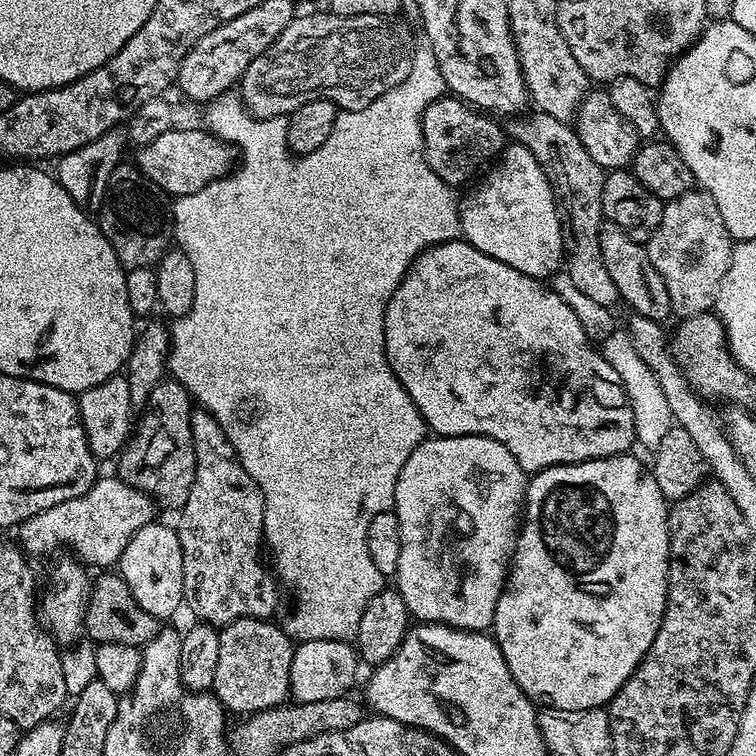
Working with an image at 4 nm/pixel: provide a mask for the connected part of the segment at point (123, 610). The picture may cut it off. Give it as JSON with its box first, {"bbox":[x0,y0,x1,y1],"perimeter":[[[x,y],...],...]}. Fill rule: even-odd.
{"bbox":[83,570,162,649],"perimeter":[[[104,570],[95,577],[90,588],[90,595],[84,613],[83,631],[88,632],[89,641],[101,644],[121,644],[143,649],[149,644],[162,627],[161,621],[154,614],[142,610],[142,606],[134,598],[130,586],[124,577],[112,570]]]}

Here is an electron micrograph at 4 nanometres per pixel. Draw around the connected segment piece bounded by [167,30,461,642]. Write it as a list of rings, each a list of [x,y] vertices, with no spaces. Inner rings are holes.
[[[420,30],[420,31],[417,31],[417,36],[416,36],[416,44],[415,44],[415,47],[413,47],[413,48],[412,48],[412,49],[411,49],[411,54],[412,54],[412,65],[411,65],[411,66],[410,66],[410,74],[406,74],[406,78],[405,78],[405,79],[404,79],[404,80],[401,80],[401,81],[400,81],[400,83],[398,83],[398,84],[395,84],[395,86],[394,86],[394,87],[393,87],[393,88],[390,88],[390,89],[388,89],[388,91],[387,91],[387,92],[384,92],[384,93],[383,93],[383,94],[382,94],[382,95],[381,95],[381,96],[380,96],[380,97],[378,97],[378,98],[377,98],[377,99],[376,99],[376,100],[375,100],[375,101],[374,101],[374,102],[370,102],[370,106],[366,106],[366,107],[365,107],[365,108],[363,108],[363,109],[362,109],[362,110],[358,110],[358,111],[357,111],[357,112],[346,112],[346,111],[343,111],[343,110],[340,110],[340,111],[337,111],[337,113],[336,113],[336,125],[335,125],[335,126],[334,126],[334,130],[330,130],[330,138],[326,138],[326,142],[322,142],[322,146],[318,146],[318,147],[317,147],[317,148],[315,148],[315,150],[313,150],[313,152],[305,152],[305,153],[303,153],[303,154],[300,154],[300,155],[296,155],[296,154],[294,154],[294,153],[293,153],[293,151],[292,151],[292,149],[291,149],[291,148],[289,148],[289,146],[288,146],[288,122],[287,122],[287,119],[285,119],[285,117],[282,117],[282,116],[275,116],[275,117],[274,117],[274,118],[262,118],[262,117],[261,117],[261,116],[254,116],[254,115],[252,115],[252,113],[251,113],[251,112],[249,112],[249,111],[247,111],[247,110],[246,110],[246,109],[245,109],[245,107],[244,107],[244,105],[243,105],[243,103],[242,103],[242,101],[241,101],[241,99],[240,99],[240,97],[239,97],[239,95],[236,95],[236,94],[225,94],[225,95],[222,95],[222,96],[217,96],[217,97],[216,97],[216,99],[215,99],[215,100],[213,100],[213,101],[211,101],[211,103],[209,103],[209,104],[208,104],[208,105],[207,105],[207,108],[208,108],[208,124],[207,124],[207,123],[206,123],[206,128],[207,128],[207,131],[209,131],[209,132],[213,132],[213,134],[214,134],[214,135],[216,135],[216,136],[218,136],[218,137],[220,137],[220,139],[221,139],[221,140],[227,140],[227,141],[228,141],[228,143],[229,143],[229,144],[231,144],[231,145],[233,145],[233,146],[235,146],[235,147],[236,147],[236,148],[237,148],[237,149],[238,149],[238,163],[237,163],[237,164],[236,164],[236,165],[235,165],[235,168],[234,168],[234,171],[233,171],[233,172],[232,172],[232,173],[231,173],[231,174],[229,174],[229,175],[226,175],[226,176],[221,176],[221,177],[220,177],[220,179],[218,179],[218,180],[211,180],[211,182],[210,182],[210,183],[208,183],[208,184],[207,184],[207,185],[206,185],[206,186],[202,186],[202,190],[198,190],[198,191],[197,191],[197,192],[195,192],[195,193],[194,193],[194,194],[186,194],[186,195],[185,195],[185,196],[178,196],[178,197],[175,197],[175,200],[174,200],[174,203],[173,203],[173,204],[172,204],[172,205],[171,205],[171,209],[172,209],[172,230],[173,230],[173,233],[174,233],[174,240],[175,240],[175,243],[176,243],[176,244],[177,244],[177,245],[178,245],[178,247],[179,247],[179,249],[180,249],[180,250],[182,250],[182,251],[184,251],[184,252],[185,252],[185,254],[186,254],[186,256],[187,256],[187,257],[188,257],[188,258],[190,258],[190,263],[191,263],[191,265],[192,265],[192,266],[194,266],[194,277],[196,277],[196,279],[195,279],[195,287],[194,287],[194,302],[193,302],[193,308],[192,308],[192,309],[190,309],[190,311],[189,311],[189,313],[188,313],[188,314],[186,314],[186,315],[185,315],[185,316],[184,316],[184,317],[178,317],[178,318],[176,318],[176,319],[173,319],[173,320],[172,320],[172,321],[171,321],[171,324],[170,324],[170,347],[169,347],[169,349],[168,349],[168,367],[167,367],[167,371],[168,371],[168,372],[169,372],[169,373],[170,373],[170,376],[171,376],[171,379],[174,379],[174,380],[177,380],[177,381],[178,381],[178,382],[179,382],[179,384],[181,384],[181,386],[182,386],[182,387],[184,387],[184,388],[187,388],[187,389],[188,389],[188,391],[189,391],[189,393],[190,393],[190,396],[191,396],[191,399],[192,399],[192,400],[193,400],[193,401],[196,401],[196,400],[198,400],[198,401],[199,401],[199,402],[200,402],[200,403],[202,403],[202,404],[199,404],[199,405],[202,405],[202,408],[203,408],[203,411],[205,411],[205,412],[208,412],[208,413],[210,413],[210,415],[211,415],[211,416],[212,416],[212,417],[213,417],[213,418],[215,418],[215,420],[216,420],[216,421],[217,421],[217,422],[218,422],[218,426],[222,426],[222,434],[226,434],[226,438],[227,438],[227,439],[228,439],[228,441],[229,441],[229,442],[230,442],[230,446],[234,446],[234,450],[235,450],[235,451],[236,451],[236,453],[237,453],[237,454],[238,454],[238,458],[239,458],[239,459],[240,459],[240,461],[241,461],[241,462],[242,462],[242,466],[243,466],[243,467],[244,467],[244,469],[245,469],[245,470],[246,470],[246,474],[250,474],[250,478],[254,478],[254,482],[255,482],[255,483],[256,483],[256,485],[258,485],[258,486],[259,486],[259,488],[260,488],[260,493],[261,493],[261,494],[262,494],[262,495],[263,495],[263,496],[264,496],[264,539],[265,539],[265,541],[266,541],[266,544],[267,544],[267,547],[269,547],[269,546],[270,546],[270,547],[272,547],[272,560],[273,560],[273,561],[272,561],[272,560],[271,560],[271,563],[272,563],[272,564],[273,564],[273,565],[274,565],[274,572],[275,572],[275,575],[276,575],[276,576],[277,576],[277,577],[279,577],[279,579],[280,579],[280,580],[281,580],[281,581],[283,581],[283,583],[284,583],[284,584],[285,584],[285,585],[287,585],[287,584],[286,584],[286,583],[288,583],[288,584],[289,584],[289,586],[290,586],[290,587],[292,587],[292,588],[296,588],[296,600],[297,600],[297,604],[296,604],[296,613],[294,613],[294,614],[293,614],[293,616],[292,616],[292,617],[290,617],[290,618],[289,618],[289,620],[288,620],[288,624],[287,624],[287,623],[286,623],[286,631],[287,631],[287,633],[288,633],[288,635],[289,635],[289,636],[291,636],[291,637],[292,637],[292,639],[293,639],[293,641],[296,641],[296,642],[299,642],[299,641],[301,641],[301,640],[346,640],[346,641],[351,641],[351,640],[352,640],[352,639],[353,639],[353,637],[355,637],[355,634],[356,634],[356,631],[357,631],[357,630],[358,630],[358,622],[362,622],[362,610],[366,610],[366,605],[367,605],[367,604],[368,604],[368,603],[369,603],[369,602],[370,602],[370,598],[374,598],[374,594],[378,594],[378,593],[379,593],[379,592],[381,592],[381,590],[383,590],[383,588],[384,588],[384,587],[385,587],[385,586],[386,586],[386,578],[385,578],[385,576],[384,576],[384,575],[382,575],[382,573],[381,573],[381,572],[380,572],[380,571],[379,571],[379,570],[378,570],[378,566],[374,566],[374,562],[373,562],[373,560],[371,560],[371,558],[370,558],[370,550],[366,550],[366,530],[367,530],[367,529],[368,529],[368,527],[369,527],[369,526],[370,526],[370,518],[374,518],[374,514],[378,514],[378,513],[379,513],[379,512],[386,512],[386,511],[389,511],[389,509],[391,509],[391,508],[392,508],[392,507],[393,507],[393,505],[394,505],[394,486],[395,486],[395,485],[396,485],[396,479],[397,479],[397,478],[398,478],[398,474],[399,474],[399,473],[400,473],[400,471],[401,471],[401,470],[402,470],[402,466],[406,466],[406,458],[410,458],[410,454],[411,454],[411,453],[412,453],[412,452],[413,452],[413,451],[414,451],[414,450],[415,450],[415,449],[416,449],[416,448],[417,448],[417,446],[418,446],[418,445],[419,445],[419,444],[420,444],[420,443],[421,443],[421,442],[422,442],[422,441],[423,441],[423,440],[425,440],[425,439],[426,439],[426,437],[427,437],[427,436],[428,436],[428,435],[429,435],[429,432],[430,432],[430,429],[429,429],[429,427],[428,427],[428,425],[427,425],[427,424],[425,424],[425,423],[424,423],[424,419],[423,419],[423,418],[422,418],[422,414],[421,414],[421,413],[420,413],[420,411],[418,411],[418,409],[417,409],[417,408],[416,408],[416,407],[415,407],[415,406],[414,406],[414,402],[413,402],[413,401],[412,401],[412,399],[411,399],[411,398],[410,398],[410,394],[409,394],[409,393],[408,393],[408,391],[406,391],[406,389],[404,389],[404,388],[403,388],[403,387],[402,387],[402,386],[401,386],[401,385],[400,385],[400,383],[399,383],[399,382],[398,382],[398,378],[397,378],[397,377],[396,377],[396,375],[395,375],[395,374],[394,374],[394,370],[390,370],[390,362],[389,362],[389,361],[388,361],[388,359],[387,359],[387,358],[386,358],[386,338],[385,338],[385,337],[384,337],[384,319],[385,319],[385,318],[386,318],[386,306],[387,306],[387,305],[388,305],[388,303],[389,303],[389,302],[390,302],[390,298],[391,298],[391,297],[392,297],[392,295],[393,295],[393,294],[394,294],[394,290],[398,290],[398,286],[399,286],[399,285],[400,285],[400,283],[401,283],[401,282],[402,282],[402,278],[403,278],[403,277],[404,277],[404,275],[405,275],[405,274],[407,274],[407,273],[408,273],[408,269],[409,269],[409,268],[411,268],[411,267],[412,267],[412,263],[414,263],[414,262],[415,262],[415,260],[416,260],[416,258],[417,258],[417,256],[419,256],[419,255],[420,255],[420,253],[421,253],[421,252],[423,252],[423,251],[424,251],[424,249],[426,249],[426,248],[430,248],[430,247],[432,247],[432,245],[433,245],[433,244],[444,244],[444,243],[446,243],[446,242],[447,242],[447,240],[455,240],[455,239],[457,239],[457,237],[459,237],[459,236],[460,236],[460,235],[461,235],[461,231],[460,231],[460,205],[459,205],[459,203],[458,203],[458,196],[455,196],[455,194],[454,194],[454,193],[452,193],[452,192],[455,192],[455,191],[454,191],[454,188],[453,188],[453,185],[451,185],[451,184],[447,184],[447,183],[446,183],[446,182],[442,182],[442,178],[438,178],[438,174],[434,174],[434,170],[430,170],[430,166],[429,166],[429,165],[428,165],[428,159],[426,159],[426,158],[425,158],[425,156],[424,156],[424,139],[423,139],[423,138],[422,138],[422,122],[421,122],[421,121],[420,121],[420,118],[421,118],[421,116],[423,116],[423,114],[424,114],[424,111],[425,111],[425,110],[426,110],[426,106],[430,106],[430,102],[434,102],[434,101],[435,101],[435,100],[436,100],[436,99],[438,99],[438,97],[439,97],[439,96],[443,96],[443,95],[445,95],[445,92],[446,92],[446,85],[445,85],[445,82],[444,82],[444,79],[443,79],[443,78],[442,78],[442,70],[441,70],[441,69],[440,69],[440,67],[439,67],[439,66],[438,66],[438,58],[437,58],[437,57],[436,57],[436,55],[435,55],[435,54],[434,54],[434,50],[433,50],[433,49],[432,49],[432,43],[431,43],[431,42],[430,42],[430,38],[429,38],[429,37],[428,37],[428,35],[426,35],[426,33],[424,33],[424,31],[423,31],[423,30]]]

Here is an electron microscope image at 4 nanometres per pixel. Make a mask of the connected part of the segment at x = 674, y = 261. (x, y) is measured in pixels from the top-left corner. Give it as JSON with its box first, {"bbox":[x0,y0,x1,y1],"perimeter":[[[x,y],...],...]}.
{"bbox":[646,190,734,317],"perimeter":[[[693,190],[667,201],[662,222],[658,222],[658,230],[652,232],[646,247],[653,270],[666,282],[666,294],[670,294],[677,317],[697,316],[715,305],[716,291],[732,261],[734,241],[708,192]]]}

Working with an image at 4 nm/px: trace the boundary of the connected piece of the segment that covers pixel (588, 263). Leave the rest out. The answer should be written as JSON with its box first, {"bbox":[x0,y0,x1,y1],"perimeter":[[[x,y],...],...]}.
{"bbox":[507,110,620,309],"perimeter":[[[539,110],[533,111],[533,113],[533,116],[524,114],[513,119],[516,121],[510,126],[507,125],[507,135],[515,143],[526,146],[526,150],[530,150],[534,154],[534,158],[538,158],[546,178],[552,183],[552,192],[556,195],[556,208],[560,212],[560,229],[564,239],[566,271],[570,282],[574,282],[574,286],[578,286],[578,290],[582,290],[582,294],[586,294],[594,302],[598,302],[598,306],[615,309],[620,300],[618,286],[614,286],[614,278],[610,278],[610,274],[606,271],[606,262],[602,262],[602,250],[600,249],[600,228],[606,223],[602,210],[605,169],[600,168],[598,162],[594,162],[594,158],[590,158],[590,154],[586,154],[586,146],[582,146],[575,127],[571,123],[558,118],[550,118],[550,114]]]}

